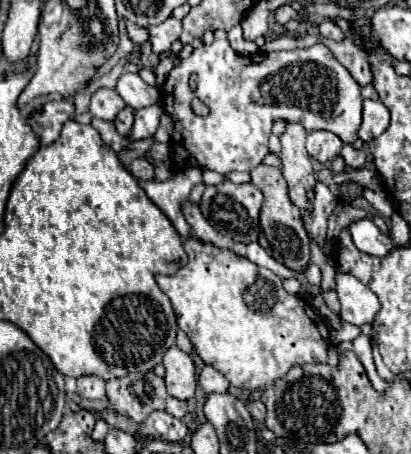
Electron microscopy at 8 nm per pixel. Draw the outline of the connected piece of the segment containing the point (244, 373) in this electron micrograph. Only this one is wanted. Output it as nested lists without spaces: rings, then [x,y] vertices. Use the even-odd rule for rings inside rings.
[[[189,238],[185,240],[185,250],[187,250],[187,264],[175,274],[175,276],[157,276],[157,284],[159,288],[169,296],[171,304],[173,304],[173,310],[175,310],[175,316],[177,316],[177,324],[179,328],[189,336],[193,348],[197,350],[197,354],[203,358],[205,364],[211,364],[213,368],[217,368],[233,386],[237,388],[247,388],[247,390],[257,390],[257,388],[265,388],[267,384],[275,382],[277,378],[283,378],[291,366],[295,364],[309,364],[309,362],[321,362],[321,364],[327,364],[327,340],[329,340],[329,328],[327,324],[323,322],[323,318],[309,306],[309,302],[305,302],[301,296],[291,296],[283,290],[281,286],[281,278],[275,276],[273,272],[269,272],[267,268],[261,268],[261,266],[255,266],[253,262],[249,262],[247,258],[241,258],[237,254],[233,254],[231,250],[221,250],[221,248],[215,248],[213,244],[203,244],[195,238]]]

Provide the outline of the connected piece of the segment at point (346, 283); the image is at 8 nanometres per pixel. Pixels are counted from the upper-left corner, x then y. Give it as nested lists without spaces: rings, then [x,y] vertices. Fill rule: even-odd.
[[[337,274],[337,294],[341,302],[341,320],[355,326],[373,324],[381,304],[365,284],[351,274]]]

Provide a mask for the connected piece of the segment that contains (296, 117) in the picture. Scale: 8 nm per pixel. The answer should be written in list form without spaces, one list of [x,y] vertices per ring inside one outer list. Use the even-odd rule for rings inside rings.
[[[223,30],[215,32],[215,40],[209,46],[199,46],[193,54],[181,64],[177,64],[165,84],[163,84],[163,106],[175,118],[175,130],[171,136],[171,148],[177,160],[179,144],[186,148],[186,152],[195,158],[201,168],[215,170],[219,174],[227,174],[231,170],[253,170],[261,160],[269,154],[269,134],[273,120],[281,118],[287,122],[301,122],[307,132],[311,130],[329,130],[337,134],[343,142],[351,144],[357,138],[357,128],[361,124],[361,86],[353,80],[353,76],[343,68],[331,50],[325,44],[315,44],[311,48],[297,48],[289,52],[271,52],[271,54],[255,54],[253,56],[239,56],[229,46]],[[197,74],[197,90],[189,88],[189,76]],[[197,96],[205,106],[209,106],[209,116],[189,116],[189,104]]]

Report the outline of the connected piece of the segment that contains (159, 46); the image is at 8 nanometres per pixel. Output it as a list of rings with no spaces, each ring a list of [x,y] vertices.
[[[167,18],[163,24],[157,24],[157,26],[151,26],[149,28],[149,34],[151,34],[151,46],[153,46],[153,52],[155,54],[161,54],[165,50],[171,48],[173,42],[179,40],[181,36],[181,20],[177,18]]]

